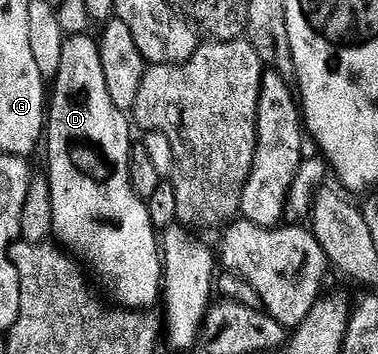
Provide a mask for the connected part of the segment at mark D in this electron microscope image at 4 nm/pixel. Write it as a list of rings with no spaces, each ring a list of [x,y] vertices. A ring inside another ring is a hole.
[[[85,32],[76,33],[67,36],[64,43],[64,52],[60,54],[60,71],[52,78],[52,92],[48,97],[48,124],[44,130],[44,150],[46,157],[50,160],[50,173],[48,180],[50,190],[52,191],[52,223],[54,224],[53,236],[57,244],[63,250],[69,251],[91,274],[102,280],[102,285],[108,292],[114,296],[113,304],[124,309],[137,309],[139,311],[149,310],[150,305],[159,304],[160,298],[164,293],[164,270],[162,267],[162,250],[160,248],[160,237],[156,232],[152,219],[148,215],[148,207],[145,200],[136,195],[136,191],[130,182],[130,151],[132,140],[130,141],[130,129],[132,130],[132,121],[127,114],[121,113],[112,103],[108,95],[108,83],[104,83],[104,63],[100,63],[100,51],[98,50],[97,40]]]

